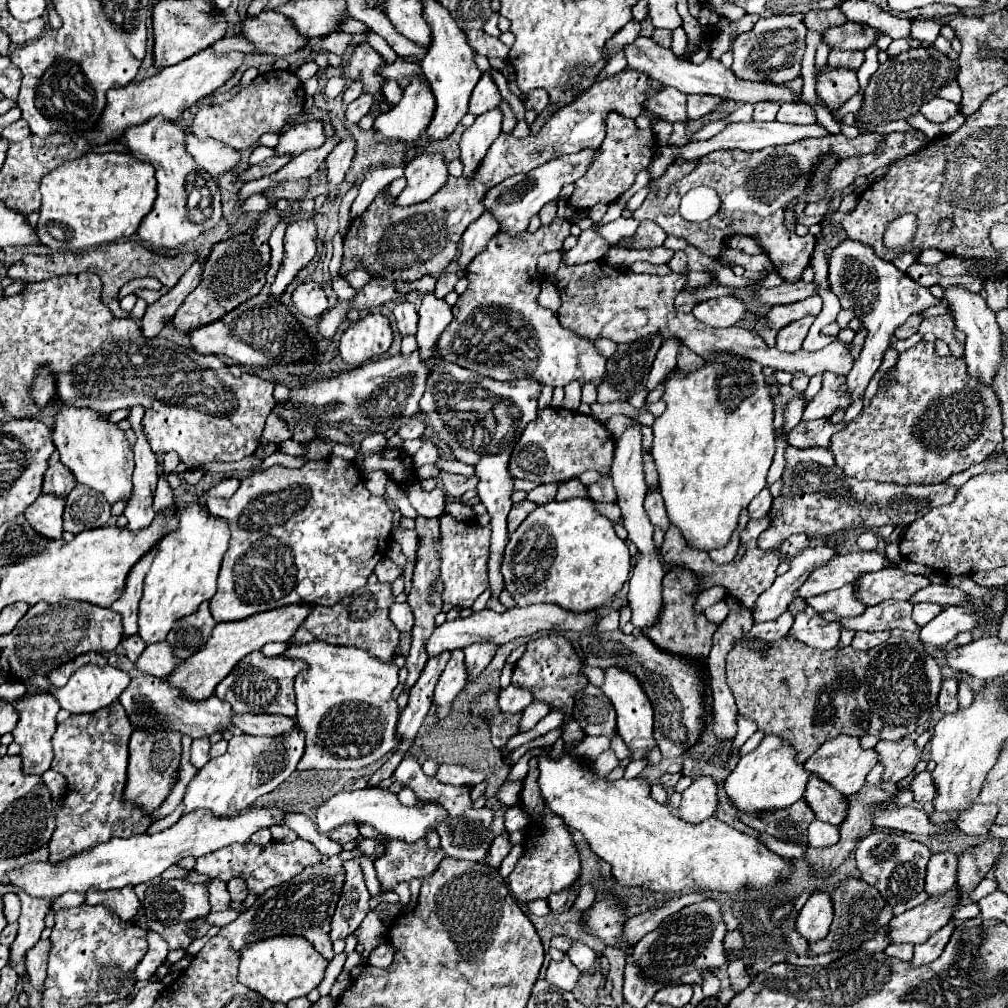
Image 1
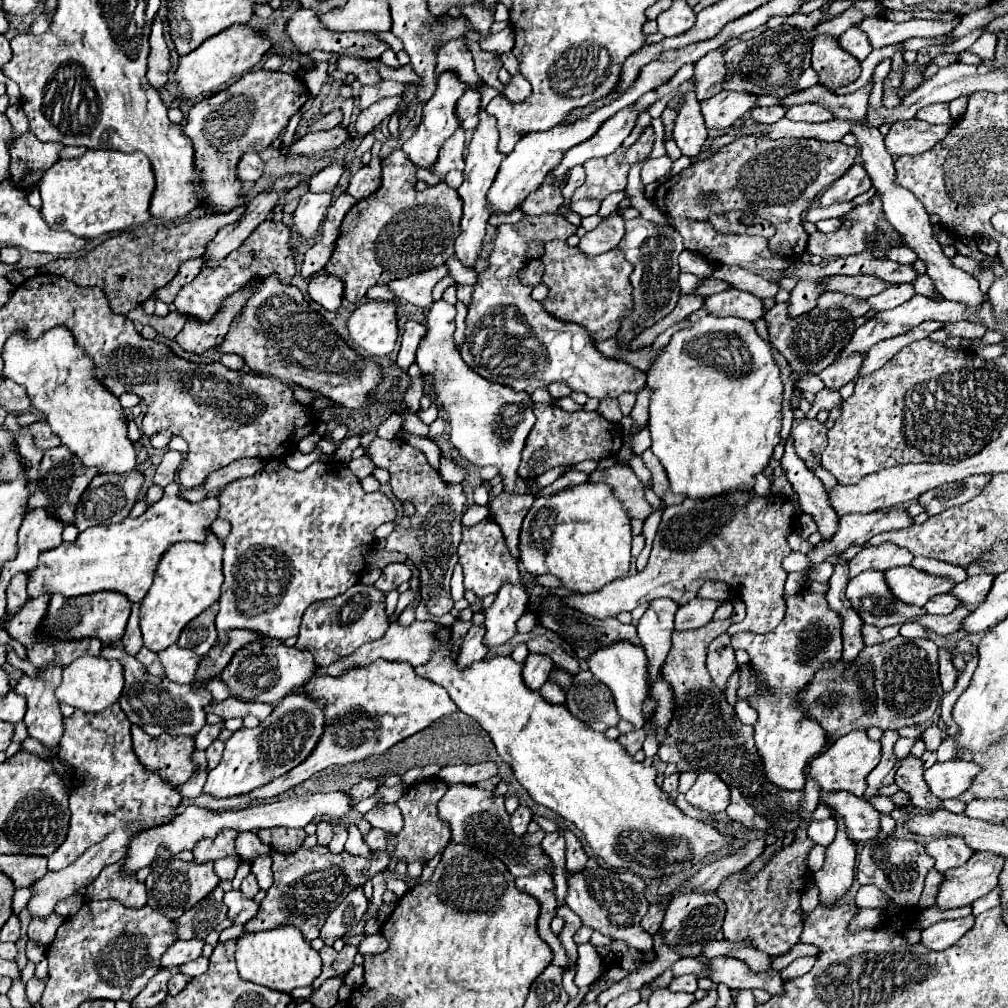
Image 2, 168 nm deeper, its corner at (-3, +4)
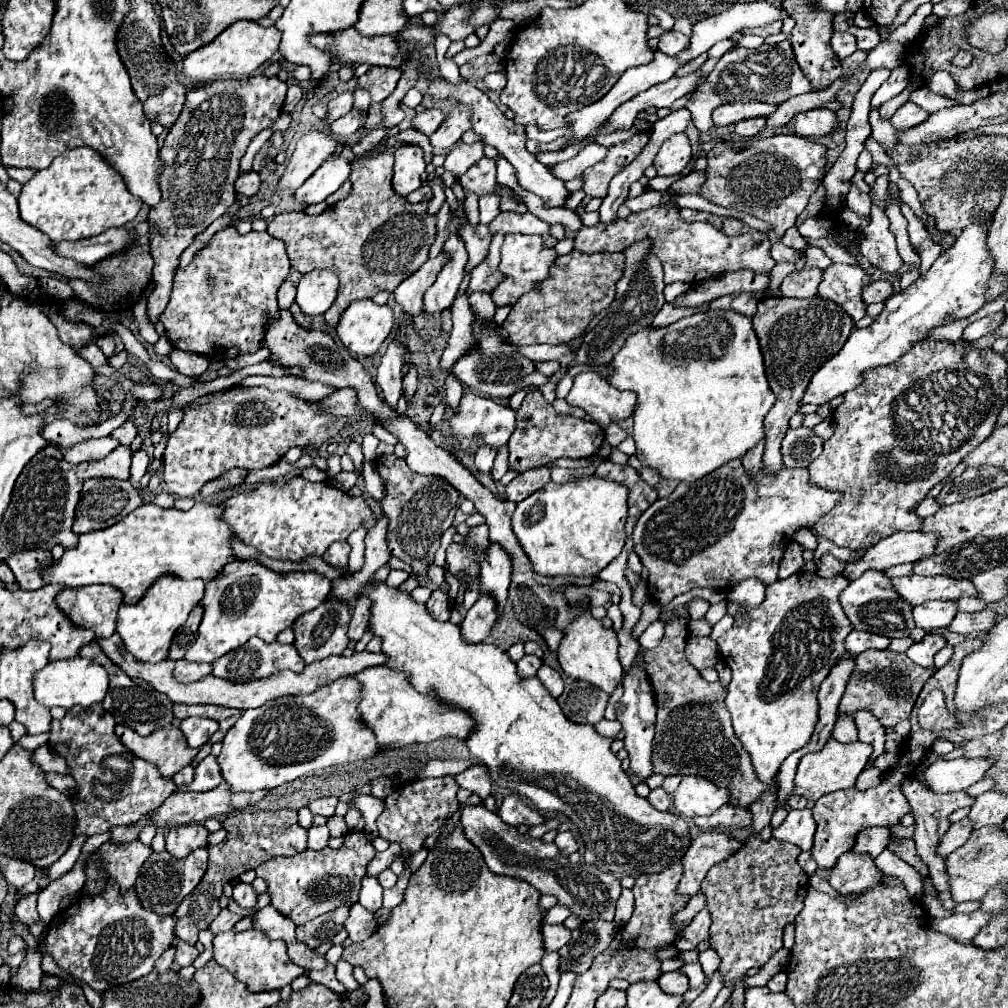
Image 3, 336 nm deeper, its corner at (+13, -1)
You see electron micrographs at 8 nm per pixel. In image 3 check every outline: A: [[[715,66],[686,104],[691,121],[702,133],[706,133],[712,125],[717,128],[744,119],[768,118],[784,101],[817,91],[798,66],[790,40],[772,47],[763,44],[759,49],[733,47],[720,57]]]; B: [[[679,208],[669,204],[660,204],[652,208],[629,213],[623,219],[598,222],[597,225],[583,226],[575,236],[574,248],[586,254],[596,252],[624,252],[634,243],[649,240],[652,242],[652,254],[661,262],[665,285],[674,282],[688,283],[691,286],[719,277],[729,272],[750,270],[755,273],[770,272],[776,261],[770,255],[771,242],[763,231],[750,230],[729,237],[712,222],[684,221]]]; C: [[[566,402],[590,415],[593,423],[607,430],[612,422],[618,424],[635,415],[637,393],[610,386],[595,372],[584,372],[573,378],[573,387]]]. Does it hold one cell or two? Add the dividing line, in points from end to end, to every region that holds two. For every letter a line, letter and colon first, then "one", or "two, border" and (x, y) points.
A: two, border (778, 104), (762, 99), (726, 102), (712, 112), (712, 124)
B: one
C: one

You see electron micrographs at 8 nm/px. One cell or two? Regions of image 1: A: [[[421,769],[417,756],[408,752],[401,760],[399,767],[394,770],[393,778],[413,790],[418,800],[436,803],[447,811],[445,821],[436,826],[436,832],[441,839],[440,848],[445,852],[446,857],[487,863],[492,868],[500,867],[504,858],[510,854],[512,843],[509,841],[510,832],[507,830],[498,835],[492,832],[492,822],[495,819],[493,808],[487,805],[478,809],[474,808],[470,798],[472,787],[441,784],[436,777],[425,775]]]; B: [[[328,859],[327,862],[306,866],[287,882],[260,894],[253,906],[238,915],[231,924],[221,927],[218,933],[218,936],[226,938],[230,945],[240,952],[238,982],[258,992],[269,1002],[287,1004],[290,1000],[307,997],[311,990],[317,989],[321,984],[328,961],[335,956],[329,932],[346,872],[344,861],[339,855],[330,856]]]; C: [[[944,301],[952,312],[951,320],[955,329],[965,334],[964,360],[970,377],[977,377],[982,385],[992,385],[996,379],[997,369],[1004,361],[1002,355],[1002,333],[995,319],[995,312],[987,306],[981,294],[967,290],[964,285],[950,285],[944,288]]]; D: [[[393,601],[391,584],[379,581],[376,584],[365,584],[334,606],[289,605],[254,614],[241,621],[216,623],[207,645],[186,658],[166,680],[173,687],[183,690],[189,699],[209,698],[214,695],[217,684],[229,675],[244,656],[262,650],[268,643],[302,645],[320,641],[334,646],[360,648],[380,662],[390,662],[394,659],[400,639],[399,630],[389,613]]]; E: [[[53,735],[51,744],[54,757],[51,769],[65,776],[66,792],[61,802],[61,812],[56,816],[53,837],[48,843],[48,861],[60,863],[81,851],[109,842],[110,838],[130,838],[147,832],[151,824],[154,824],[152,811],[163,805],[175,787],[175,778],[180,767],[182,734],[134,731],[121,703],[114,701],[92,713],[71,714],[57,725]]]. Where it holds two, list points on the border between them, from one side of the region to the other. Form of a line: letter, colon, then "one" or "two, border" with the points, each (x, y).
A: two, border (496, 835), (489, 846), (485, 859), (486, 862)
B: two, border (240, 951), (248, 942), (256, 939), (280, 934), (295, 934), (304, 937), (327, 961)
C: one
D: two, border (313, 605), (292, 634), (289, 639), (290, 642)
E: two, border (134, 731), (127, 745), (127, 777), (123, 795), (141, 808), (151, 811)

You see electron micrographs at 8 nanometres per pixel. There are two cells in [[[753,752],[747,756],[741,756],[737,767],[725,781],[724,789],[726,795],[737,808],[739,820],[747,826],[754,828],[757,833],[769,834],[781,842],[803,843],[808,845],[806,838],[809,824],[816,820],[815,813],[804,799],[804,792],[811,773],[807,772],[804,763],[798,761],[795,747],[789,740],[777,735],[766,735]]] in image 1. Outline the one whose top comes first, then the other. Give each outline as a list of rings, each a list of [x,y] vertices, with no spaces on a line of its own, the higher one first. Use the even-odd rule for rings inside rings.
[[[766,735],[753,752],[741,756],[737,767],[725,781],[726,795],[742,813],[759,814],[788,809],[804,798],[811,773],[798,761],[795,747],[777,735]]]
[[[804,798],[797,800],[788,809],[759,814],[742,813],[737,809],[739,820],[754,828],[757,833],[769,834],[781,842],[803,843],[808,845],[806,838],[809,824],[816,820],[815,813]]]

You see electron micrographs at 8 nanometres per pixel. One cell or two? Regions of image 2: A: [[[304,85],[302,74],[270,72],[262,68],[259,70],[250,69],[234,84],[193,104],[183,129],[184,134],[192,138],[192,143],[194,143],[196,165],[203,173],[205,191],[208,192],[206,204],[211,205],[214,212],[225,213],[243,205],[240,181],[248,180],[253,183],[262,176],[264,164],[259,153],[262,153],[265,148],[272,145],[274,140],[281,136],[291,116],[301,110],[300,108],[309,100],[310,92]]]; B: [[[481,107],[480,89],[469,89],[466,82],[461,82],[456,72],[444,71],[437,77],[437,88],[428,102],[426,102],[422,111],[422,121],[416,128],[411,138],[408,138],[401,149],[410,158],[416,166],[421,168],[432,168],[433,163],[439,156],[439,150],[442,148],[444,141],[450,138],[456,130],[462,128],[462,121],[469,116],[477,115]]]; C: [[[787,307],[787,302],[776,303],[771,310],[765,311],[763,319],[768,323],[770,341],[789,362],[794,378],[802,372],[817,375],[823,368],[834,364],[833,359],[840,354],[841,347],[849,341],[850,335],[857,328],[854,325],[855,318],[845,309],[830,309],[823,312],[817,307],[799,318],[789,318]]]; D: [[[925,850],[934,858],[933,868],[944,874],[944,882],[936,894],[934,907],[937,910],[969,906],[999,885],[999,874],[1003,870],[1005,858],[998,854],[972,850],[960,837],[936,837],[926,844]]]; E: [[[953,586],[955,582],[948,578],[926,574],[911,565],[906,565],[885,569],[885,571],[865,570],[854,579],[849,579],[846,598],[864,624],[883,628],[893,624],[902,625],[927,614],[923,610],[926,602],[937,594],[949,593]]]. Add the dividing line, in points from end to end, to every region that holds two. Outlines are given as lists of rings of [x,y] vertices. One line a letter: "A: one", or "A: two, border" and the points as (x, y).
A: two, border (258, 153), (255, 151), (245, 151), (239, 157), (234, 170), (235, 175), (240, 180)
B: two, border (469, 89), (455, 104), (455, 114), (461, 121)
C: one
D: two, border (974, 850), (966, 861), (957, 867), (948, 869), (944, 874)
E: two, border (883, 571), (884, 581), (889, 591), (898, 600), (905, 604), (922, 607)

